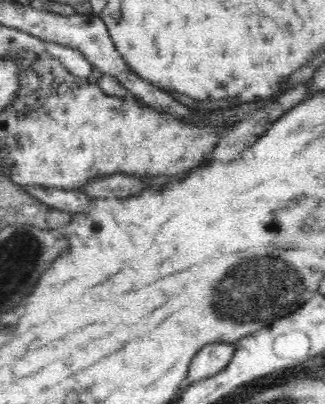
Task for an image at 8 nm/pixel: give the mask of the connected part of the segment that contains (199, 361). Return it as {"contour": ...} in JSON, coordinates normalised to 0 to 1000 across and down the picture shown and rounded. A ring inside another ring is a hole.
{"contour":[[[665,847],[634,854],[582,903],[572,950],[634,938],[683,918],[708,899],[720,874],[717,849]]]}

